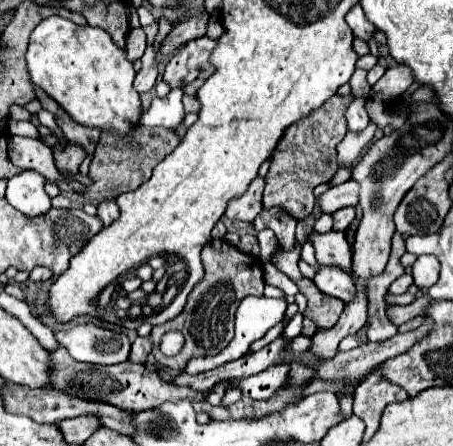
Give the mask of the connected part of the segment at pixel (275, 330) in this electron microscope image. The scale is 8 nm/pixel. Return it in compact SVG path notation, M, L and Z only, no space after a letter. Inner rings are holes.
M282 322L275 325L275 327L272 327L272 329L270 329L270 331L260 339L260 341L254 341L254 345L250 345L250 351L258 351L260 347L266 347L268 343L272 343L272 341L274 341L282 331L284 331L284 328L285 324Z

